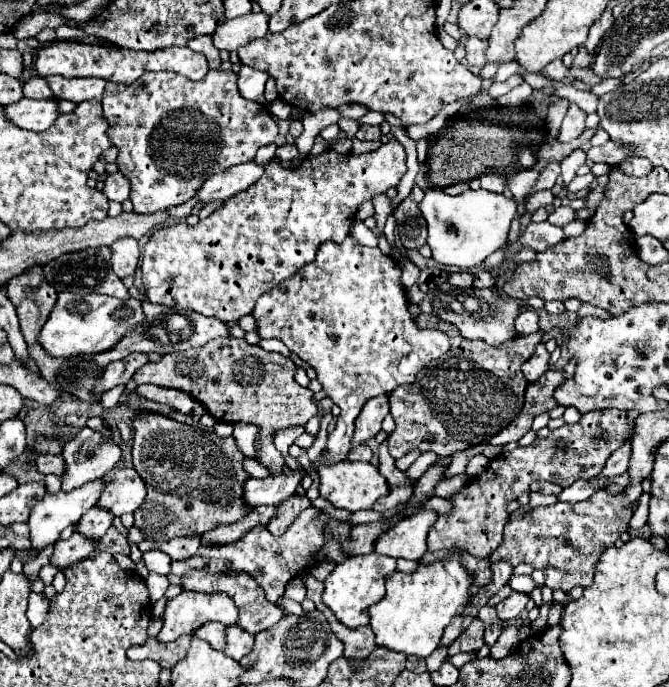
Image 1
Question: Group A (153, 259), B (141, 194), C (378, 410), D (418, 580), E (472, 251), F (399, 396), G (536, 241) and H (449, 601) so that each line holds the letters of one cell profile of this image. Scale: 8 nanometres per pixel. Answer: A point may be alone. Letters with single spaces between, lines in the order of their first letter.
A
B
C
D H
E
F
G

